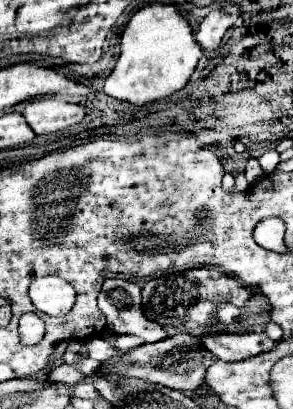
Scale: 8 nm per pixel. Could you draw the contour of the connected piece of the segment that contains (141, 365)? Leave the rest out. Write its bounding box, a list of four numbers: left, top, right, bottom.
[99,334,215,392]

